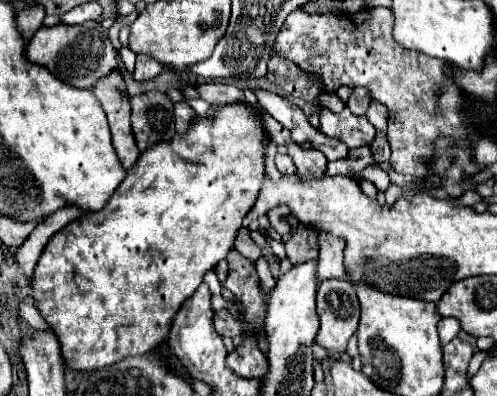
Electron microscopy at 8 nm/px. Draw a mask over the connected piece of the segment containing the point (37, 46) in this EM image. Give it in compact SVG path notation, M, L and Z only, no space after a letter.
M88 21L82 25L60 23L54 27L42 27L30 39L26 47L26 57L32 63L48 67L48 71L52 71L54 77L76 89L92 89L98 79L118 69L116 49L108 39L108 31L98 21Z

